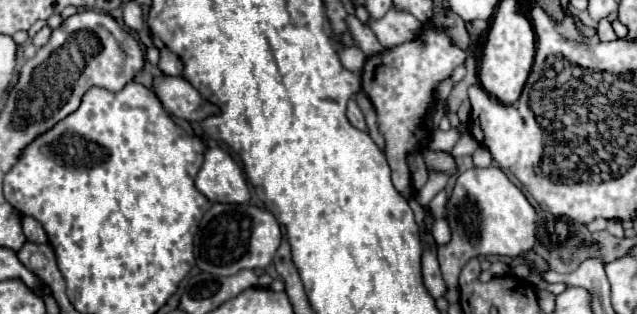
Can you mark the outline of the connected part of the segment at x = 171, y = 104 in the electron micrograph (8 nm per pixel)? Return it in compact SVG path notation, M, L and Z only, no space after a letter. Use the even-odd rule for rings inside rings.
M157 77L155 93L163 107L179 119L201 123L205 115L213 115L213 111L217 111L217 107L213 107L213 103L205 103L201 93L183 77Z

